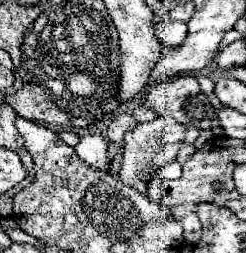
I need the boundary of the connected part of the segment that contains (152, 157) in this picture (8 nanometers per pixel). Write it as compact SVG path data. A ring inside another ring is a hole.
M156 116L152 122L140 122L136 128L128 130L124 134L124 160L120 168L120 180L124 184L134 184L134 180L140 176L138 172L148 172L148 164L156 162L156 158L176 160L176 148L182 146L184 132L186 128L172 116Z

